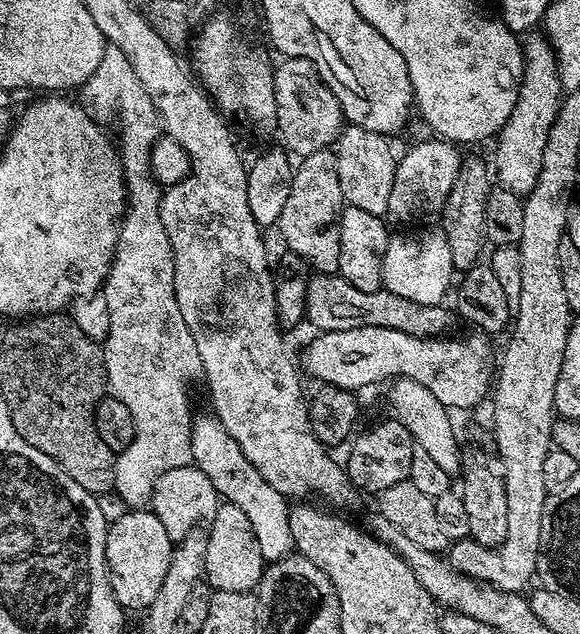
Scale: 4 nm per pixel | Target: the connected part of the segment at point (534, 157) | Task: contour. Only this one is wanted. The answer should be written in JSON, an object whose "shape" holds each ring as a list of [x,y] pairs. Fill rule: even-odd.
{"shape":[[[548,38],[533,39],[530,43],[526,42],[524,44],[523,54],[525,57],[525,68],[521,70],[521,88],[515,101],[515,109],[511,109],[511,117],[507,117],[507,121],[495,136],[495,144],[497,143],[496,178],[499,180],[500,186],[506,187],[507,190],[514,191],[522,197],[528,195],[537,183],[541,166],[545,160],[545,146],[547,145],[549,130],[553,128],[553,122],[557,120],[557,114],[561,111],[563,100],[561,69],[557,66],[557,50],[552,42]]]}

